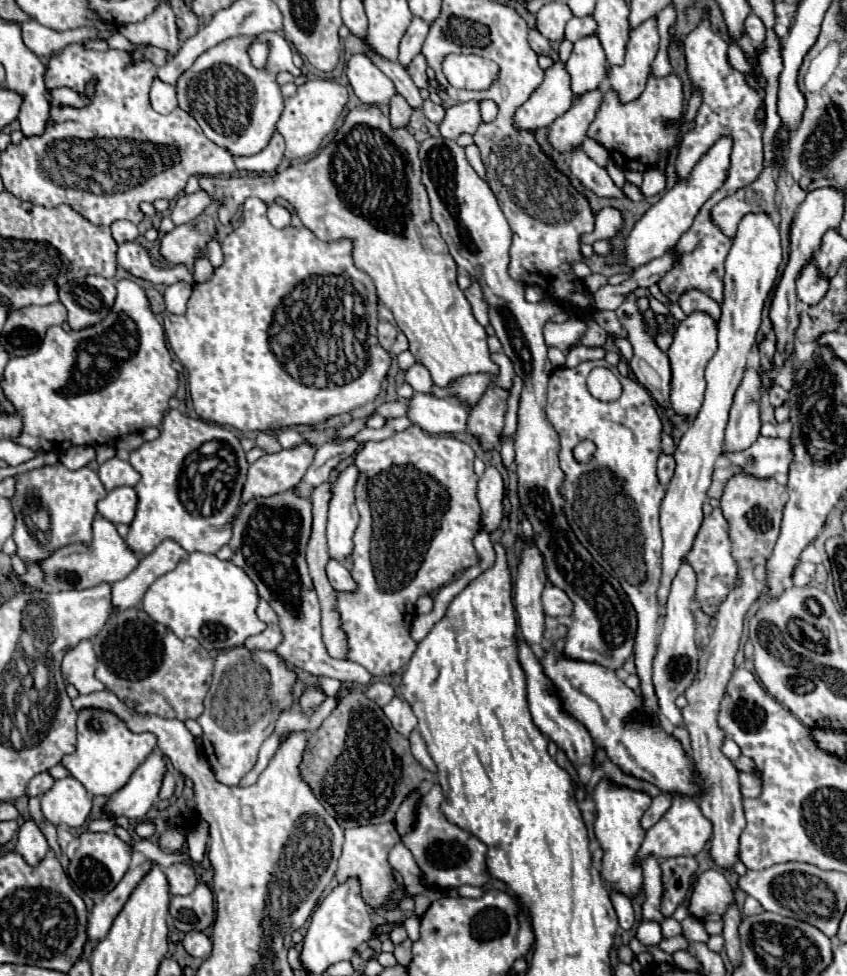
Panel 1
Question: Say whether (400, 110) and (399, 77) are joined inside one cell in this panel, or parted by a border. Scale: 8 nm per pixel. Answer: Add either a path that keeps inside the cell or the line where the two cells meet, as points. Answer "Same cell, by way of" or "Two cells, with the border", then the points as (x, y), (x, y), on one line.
Two cells, with the border (396, 93), (401, 93), (407, 99), (409, 106), (411, 106), (411, 108), (414, 109)

